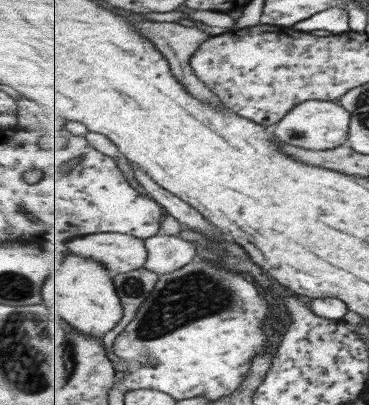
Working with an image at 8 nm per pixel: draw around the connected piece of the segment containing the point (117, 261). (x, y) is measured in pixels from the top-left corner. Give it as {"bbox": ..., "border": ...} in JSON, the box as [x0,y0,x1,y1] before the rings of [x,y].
{"bbox":[65,233,149,275],"border":[[[98,233],[76,237],[76,240],[68,242],[65,251],[70,250],[82,258],[91,258],[102,264],[113,275],[146,267],[149,255],[145,239],[128,233]]]}

